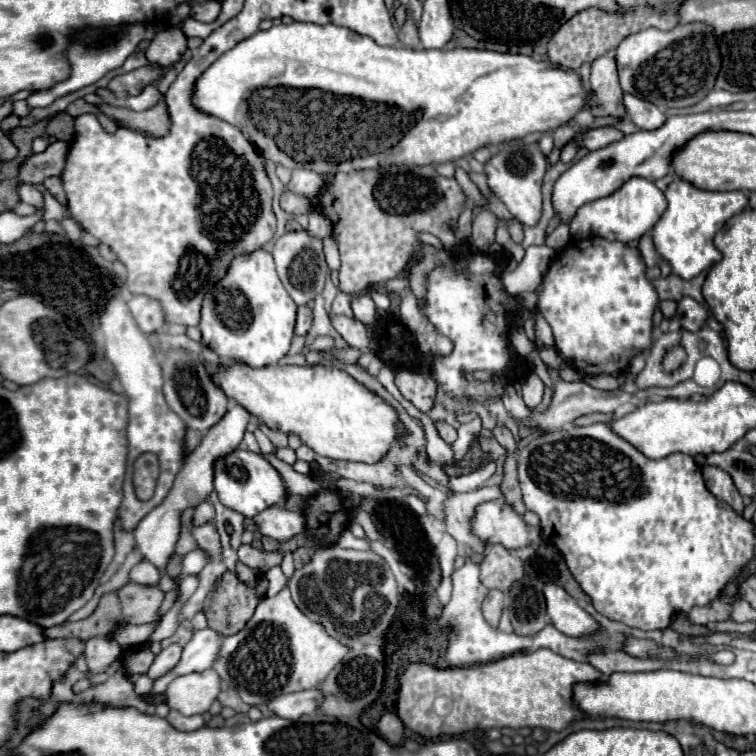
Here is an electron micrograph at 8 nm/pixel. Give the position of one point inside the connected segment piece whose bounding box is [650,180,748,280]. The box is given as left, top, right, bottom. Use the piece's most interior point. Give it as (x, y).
(684, 236)

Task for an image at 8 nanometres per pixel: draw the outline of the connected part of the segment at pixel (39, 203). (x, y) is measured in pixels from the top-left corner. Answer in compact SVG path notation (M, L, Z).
M20 184L20 186L18 186L18 194L20 194L20 200L22 200L22 202L32 204L34 208L42 208L42 206L44 206L42 192L40 192L38 188L34 188L32 184Z

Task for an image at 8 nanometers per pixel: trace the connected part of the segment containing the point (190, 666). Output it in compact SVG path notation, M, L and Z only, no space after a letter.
M212 628L196 630L194 636L192 636L192 640L184 646L180 664L178 664L172 672L168 672L168 676L158 678L152 692L164 694L164 688L168 686L168 682L174 680L176 676L190 674L190 672L204 672L204 670L212 668L212 666L214 666L214 660L218 658L222 640L224 640L224 636L218 634L218 632L212 630Z

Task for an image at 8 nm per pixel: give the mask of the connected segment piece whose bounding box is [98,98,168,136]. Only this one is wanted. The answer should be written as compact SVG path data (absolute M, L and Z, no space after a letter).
M160 98L152 108L144 112L134 112L126 106L110 106L110 104L98 104L98 110L108 118L112 118L114 122L148 136L164 136L168 132L168 112L164 98Z

